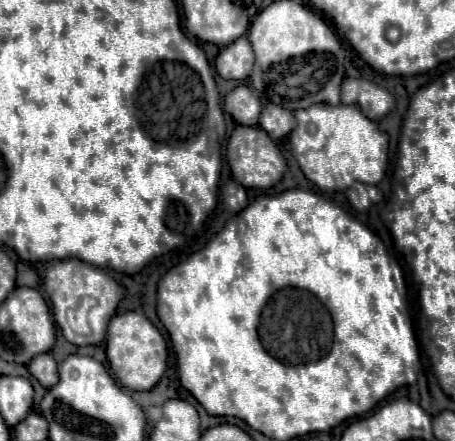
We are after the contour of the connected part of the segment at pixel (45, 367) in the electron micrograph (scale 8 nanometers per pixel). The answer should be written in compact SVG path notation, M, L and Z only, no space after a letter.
M47 352L47 354L39 354L39 358L33 358L29 362L29 372L41 382L41 386L51 388L55 386L55 382L59 380L57 376L57 362L55 358Z

